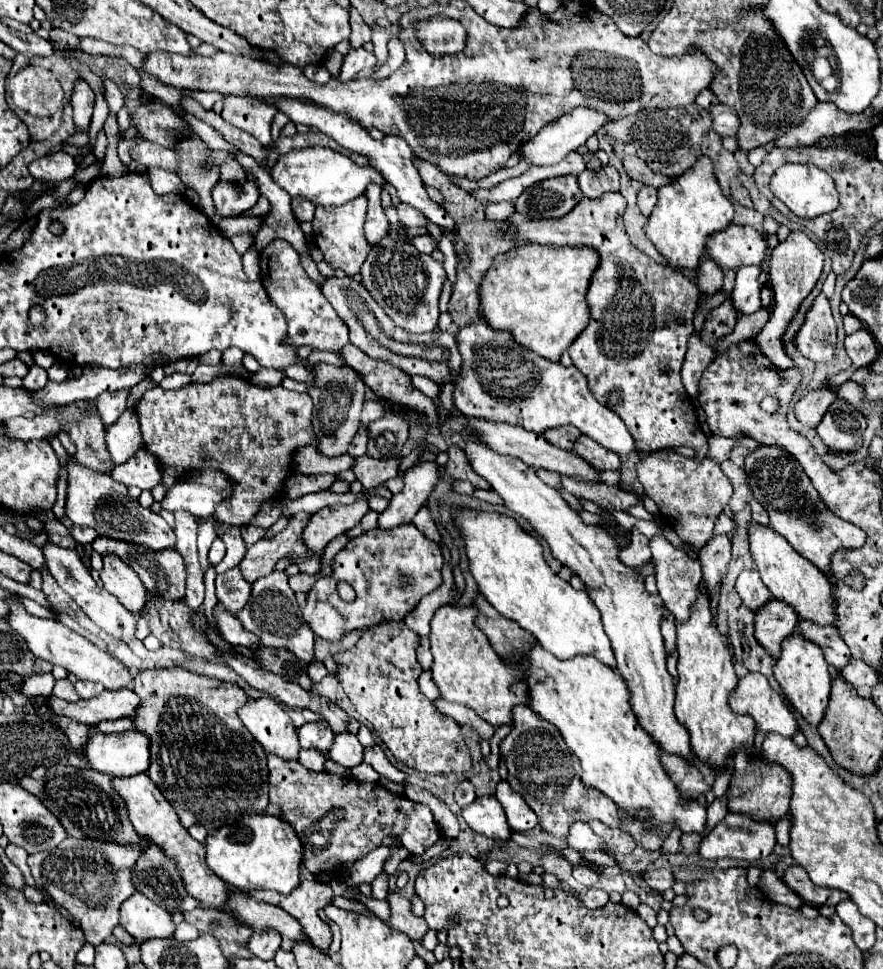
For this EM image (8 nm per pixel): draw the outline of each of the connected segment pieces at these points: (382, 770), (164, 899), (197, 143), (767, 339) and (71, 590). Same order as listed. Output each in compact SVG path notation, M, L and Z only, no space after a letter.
M374 746L372 750L366 750L366 752L364 752L364 762L370 762L370 766L372 766L378 774L382 774L382 776L386 776L386 778L390 778L390 780L394 780L394 782L404 784L406 774L400 772L396 766L390 764L390 760L384 756L384 752L382 752L380 746Z
M148 844L130 874L138 892L146 894L146 898L156 904L164 904L172 914L192 912L196 908L196 902L186 894L174 864L166 860L158 846Z
M194 134L192 138L180 142L176 150L180 152L182 158L182 170L180 170L182 182L200 194L198 210L202 210L202 214L212 218L214 202L210 192L218 182L218 168L204 168L204 164L210 160L208 158L210 148Z
M800 230L796 232L790 232L790 236L780 242L772 254L770 254L770 286L773 292L773 308L770 314L770 320L766 322L766 328L764 332L760 332L756 336L756 342L762 350L762 354L778 368L792 368L792 360L784 354L784 348L782 348L782 334L790 322L790 318L794 316L796 308L800 306L800 302L810 294L810 290L814 288L816 280L820 278L822 274L822 262L824 262L824 254L818 250L818 246Z
M48 542L42 550L44 550L48 572L56 578L56 582L60 584L60 588L64 592L68 592L68 596L74 598L74 602L84 610L84 614L94 624L98 624L102 630L106 630L108 634L112 634L118 640L124 640L124 642L136 640L136 616L132 612L128 612L112 594L106 594L106 590L100 588L92 580L90 572L82 564L82 560L80 560L80 556L78 556L76 550L66 550L66 548L60 548L60 546L52 544L52 542Z

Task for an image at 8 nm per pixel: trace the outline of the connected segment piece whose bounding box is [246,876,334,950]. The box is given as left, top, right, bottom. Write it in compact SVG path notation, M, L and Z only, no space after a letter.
M312 876L300 882L300 886L296 890L292 890L290 894L274 894L274 892L246 892L246 896L254 898L254 900L262 900L262 902L270 902L278 908L282 908L284 912L288 912L292 918L296 918L304 932L308 934L310 942L320 948L326 950L332 942L332 934L330 934L330 926L320 918L320 910L326 908L328 904L332 904L334 892L328 884L320 884L316 882Z

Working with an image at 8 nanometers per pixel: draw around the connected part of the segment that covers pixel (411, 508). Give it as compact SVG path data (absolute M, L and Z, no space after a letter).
M420 462L404 472L404 490L392 496L388 508L378 518L380 530L392 530L400 524L410 524L416 512L426 502L438 480L438 466L434 462Z

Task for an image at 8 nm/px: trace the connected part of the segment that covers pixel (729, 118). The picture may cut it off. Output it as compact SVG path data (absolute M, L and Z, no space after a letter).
M716 104L714 108L708 110L710 112L710 118L712 118L712 128L718 130L720 136L734 136L736 130L738 130L738 124L736 124L736 114L734 110L730 110L730 106L726 104Z

